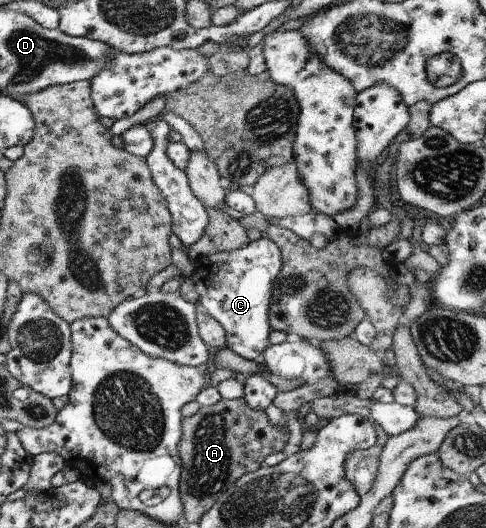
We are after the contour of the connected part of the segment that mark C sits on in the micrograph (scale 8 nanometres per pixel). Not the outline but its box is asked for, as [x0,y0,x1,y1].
[190,238,281,361]

